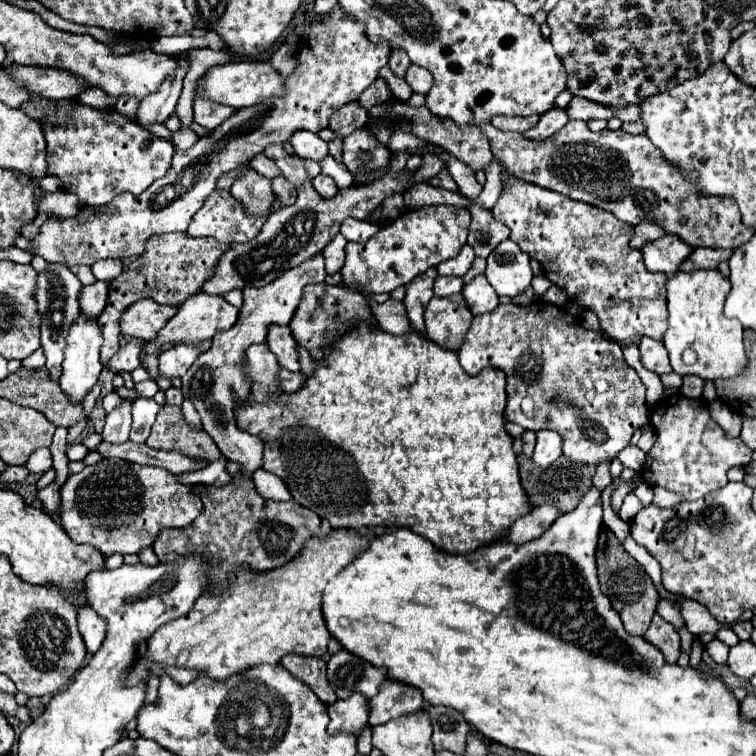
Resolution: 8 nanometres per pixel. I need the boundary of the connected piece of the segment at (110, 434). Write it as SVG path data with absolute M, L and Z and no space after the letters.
M122 399L122 403L106 415L106 425L102 431L104 441L108 443L124 443L130 435L130 409L132 409L132 401L130 399Z

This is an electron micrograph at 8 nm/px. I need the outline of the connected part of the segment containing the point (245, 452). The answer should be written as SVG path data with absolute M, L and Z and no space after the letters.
M318 253L312 259L304 261L300 267L286 271L282 277L268 283L266 287L256 288L252 285L245 287L242 290L244 302L236 325L228 331L218 333L214 339L214 345L208 351L204 351L196 359L196 363L192 363L192 367L186 371L186 375L182 377L182 393L184 393L184 397L188 397L194 403L196 411L200 413L204 431L214 439L220 453L228 461L236 461L242 467L242 471L248 475L252 475L256 469L262 467L262 463L264 463L262 449L264 447L262 447L262 439L258 435L240 431L240 427L236 423L236 415L234 415L234 393L238 393L238 399L242 399L242 401L248 397L248 375L244 375L244 369L240 367L240 363L244 363L242 361L244 351L252 343L266 341L269 325L288 325L288 321L292 319L292 315L300 303L304 285L324 283L324 277L326 277L324 255Z

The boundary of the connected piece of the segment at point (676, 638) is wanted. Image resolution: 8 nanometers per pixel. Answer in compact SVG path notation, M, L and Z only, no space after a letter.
M654 615L644 637L664 653L668 663L676 663L676 659L680 655L680 635L672 627L672 623L664 621L660 615Z

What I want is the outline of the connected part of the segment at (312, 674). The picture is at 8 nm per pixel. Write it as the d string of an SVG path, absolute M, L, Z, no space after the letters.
M284 655L282 665L298 679L308 683L312 691L318 695L318 699L326 705L336 701L336 693L332 691L328 679L326 679L326 661L320 657L306 657L306 655Z

